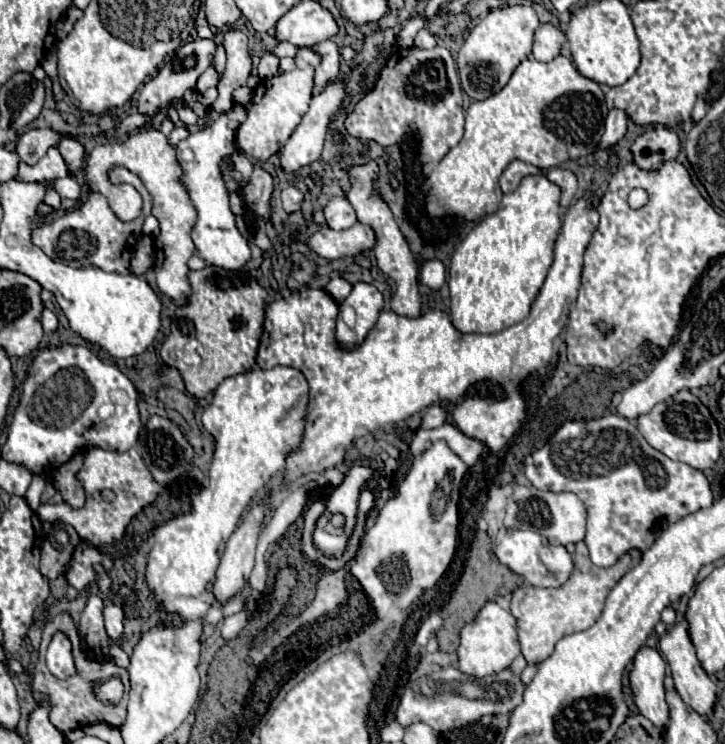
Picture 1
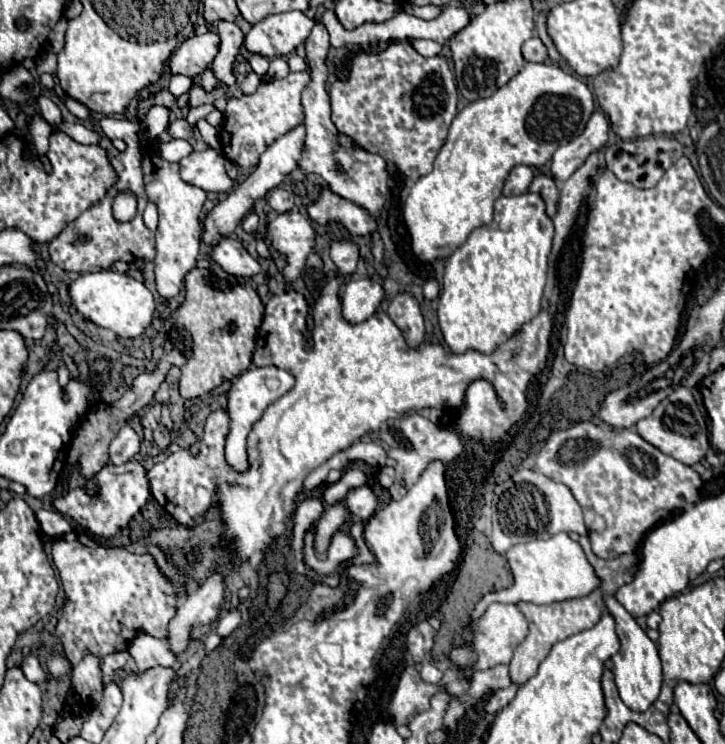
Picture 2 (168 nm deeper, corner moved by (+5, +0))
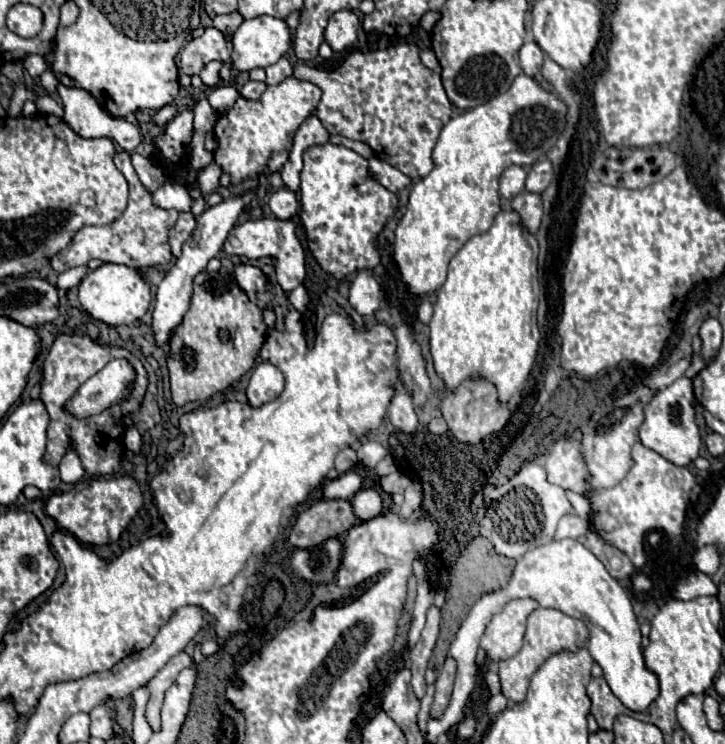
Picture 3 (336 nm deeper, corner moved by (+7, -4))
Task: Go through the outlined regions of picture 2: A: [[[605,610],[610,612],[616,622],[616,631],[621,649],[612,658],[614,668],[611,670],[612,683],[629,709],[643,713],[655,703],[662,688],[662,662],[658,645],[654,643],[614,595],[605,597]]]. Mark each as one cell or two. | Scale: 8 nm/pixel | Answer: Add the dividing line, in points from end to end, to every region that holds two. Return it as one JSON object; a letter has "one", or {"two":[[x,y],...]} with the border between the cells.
{"A":"one"}

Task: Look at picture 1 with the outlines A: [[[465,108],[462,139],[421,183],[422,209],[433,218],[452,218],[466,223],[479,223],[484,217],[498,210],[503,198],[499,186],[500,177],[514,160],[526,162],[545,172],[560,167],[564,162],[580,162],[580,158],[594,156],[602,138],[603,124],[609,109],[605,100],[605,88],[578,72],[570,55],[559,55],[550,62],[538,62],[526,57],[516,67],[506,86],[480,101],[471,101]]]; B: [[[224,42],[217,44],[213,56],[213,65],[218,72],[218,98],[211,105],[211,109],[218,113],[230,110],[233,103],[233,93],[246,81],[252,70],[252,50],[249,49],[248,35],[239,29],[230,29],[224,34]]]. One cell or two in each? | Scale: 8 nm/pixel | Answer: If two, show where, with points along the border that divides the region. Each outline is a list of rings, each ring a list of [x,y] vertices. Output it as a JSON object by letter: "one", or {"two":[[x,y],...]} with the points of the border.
{"A":"one","B":{"two":[[222,44],[226,60],[221,79]]}}

